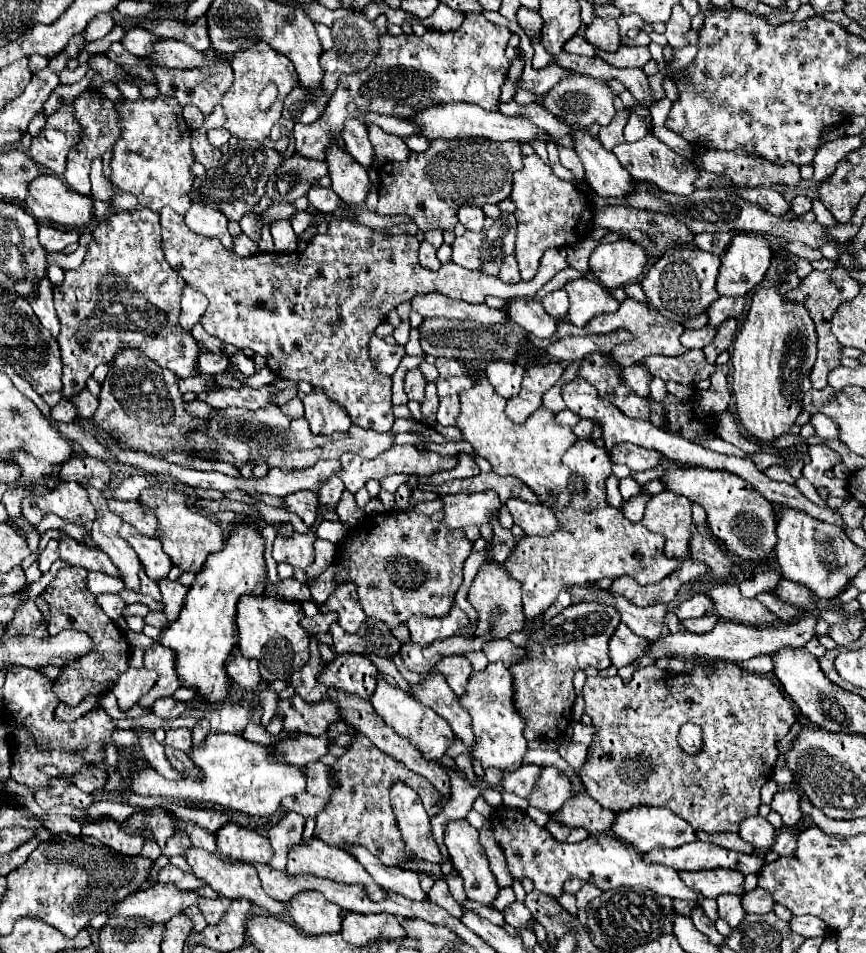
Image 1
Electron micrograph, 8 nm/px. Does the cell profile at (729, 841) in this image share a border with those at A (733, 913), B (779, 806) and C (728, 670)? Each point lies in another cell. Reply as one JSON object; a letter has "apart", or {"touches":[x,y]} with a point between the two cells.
{"A":"apart","B":"apart","C":{"touches":[717,832]}}

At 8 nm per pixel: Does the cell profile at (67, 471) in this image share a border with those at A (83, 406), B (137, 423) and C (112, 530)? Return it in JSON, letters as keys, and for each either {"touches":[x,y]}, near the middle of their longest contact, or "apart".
{"A":"apart","B":"apart","C":{"touches":[95,488]}}

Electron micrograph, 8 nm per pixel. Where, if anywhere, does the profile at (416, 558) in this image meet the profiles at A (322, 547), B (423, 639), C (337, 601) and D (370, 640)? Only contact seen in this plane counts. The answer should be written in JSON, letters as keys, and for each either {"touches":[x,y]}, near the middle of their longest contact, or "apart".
{"A":{"touches":[335,554]},"B":{"touches":[430,616]},"C":{"touches":[356,595]},"D":{"touches":[379,619]}}

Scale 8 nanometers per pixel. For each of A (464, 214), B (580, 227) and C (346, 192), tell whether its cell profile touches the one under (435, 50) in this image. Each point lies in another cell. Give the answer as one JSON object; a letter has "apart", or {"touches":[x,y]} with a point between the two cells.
{"A":"apart","B":"apart","C":{"touches":[328,146]}}

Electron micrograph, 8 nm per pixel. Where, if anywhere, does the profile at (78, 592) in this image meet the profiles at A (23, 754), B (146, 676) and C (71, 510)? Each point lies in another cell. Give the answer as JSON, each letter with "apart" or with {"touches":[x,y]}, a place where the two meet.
{"A":{"touches":[54,692]},"B":{"touches":[117,677]},"C":"apart"}

